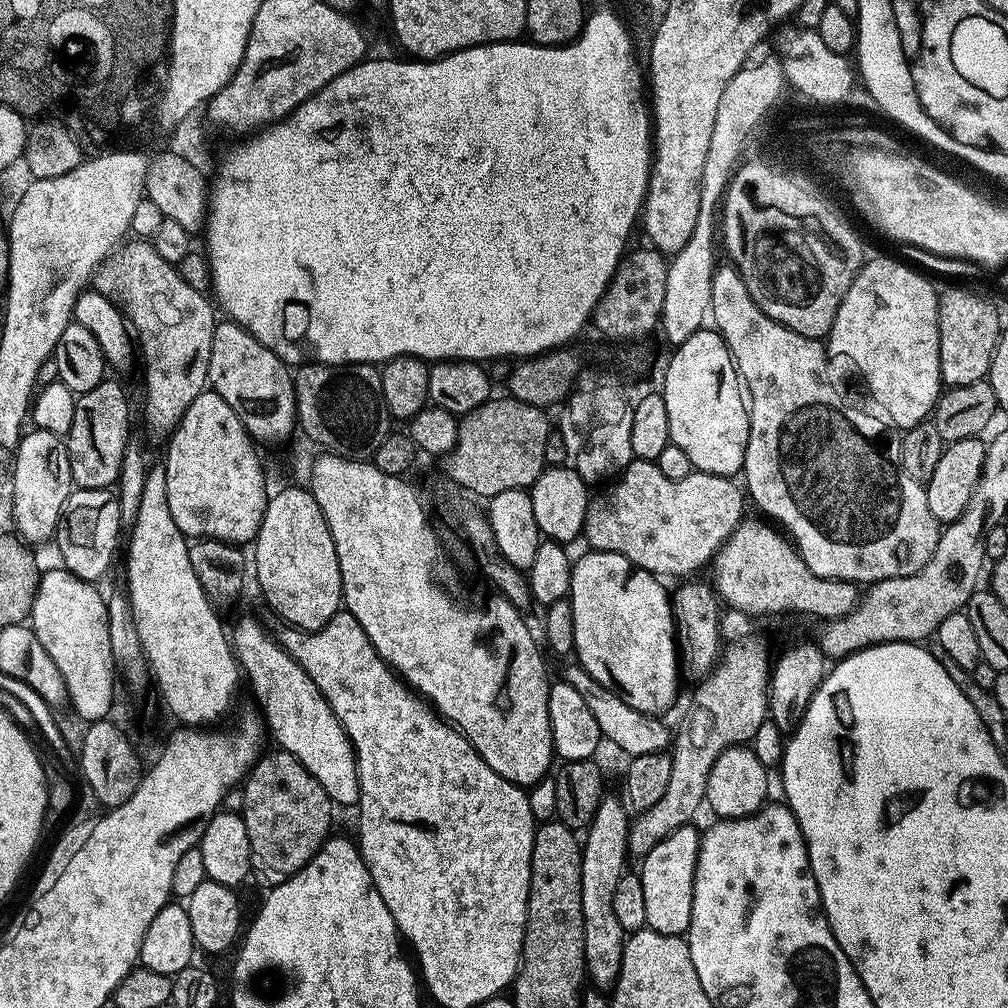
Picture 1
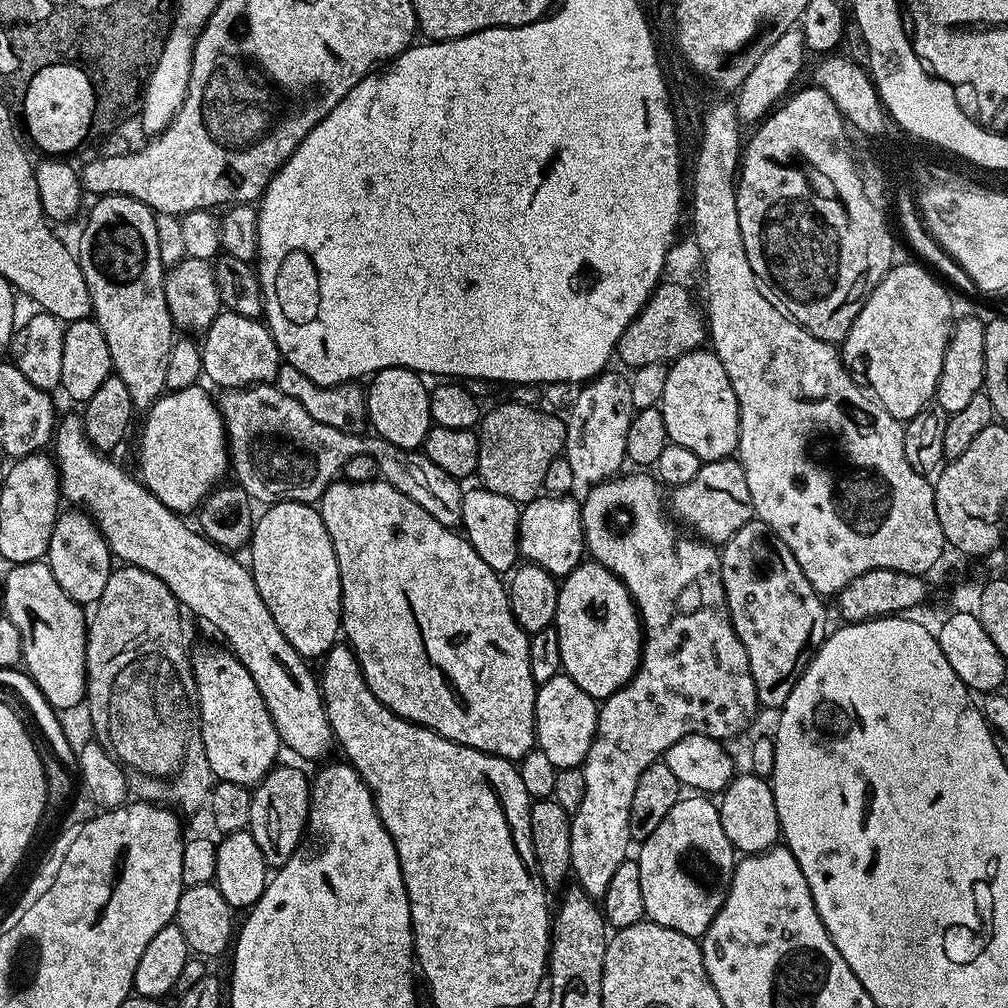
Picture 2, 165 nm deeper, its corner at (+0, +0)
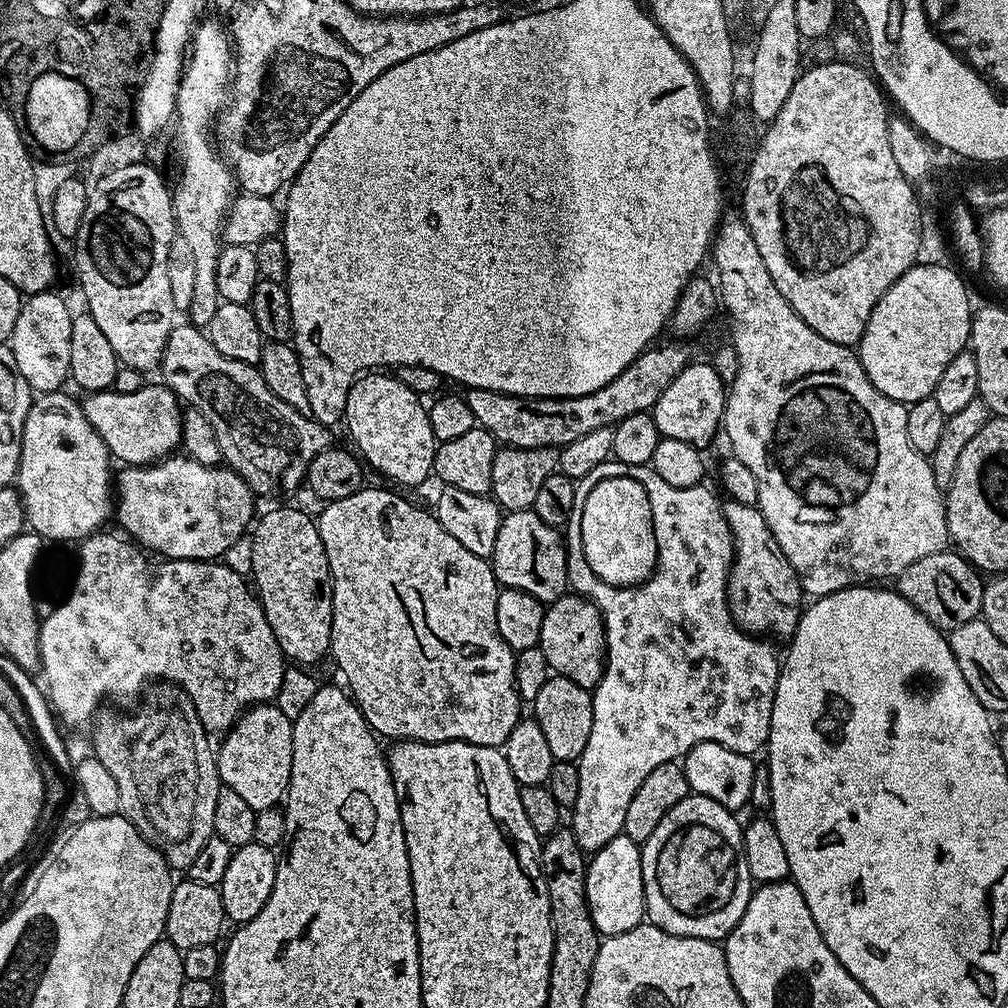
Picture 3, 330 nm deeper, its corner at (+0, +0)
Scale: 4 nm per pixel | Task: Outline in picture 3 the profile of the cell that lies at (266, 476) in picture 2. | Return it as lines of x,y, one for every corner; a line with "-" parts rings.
191,322
183,323
173,327
160,359
158,372
164,375
163,383
185,405
197,408
208,418
214,428
225,465
242,477
255,495
270,496
296,489
307,479
310,462
331,445
331,431
309,415
286,406
286,402
282,402
282,398
278,398
270,386
266,386
257,365
238,362
218,354
218,349
214,342
210,342
207,334

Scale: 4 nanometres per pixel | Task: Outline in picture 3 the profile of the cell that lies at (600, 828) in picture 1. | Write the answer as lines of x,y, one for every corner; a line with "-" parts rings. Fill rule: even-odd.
609,458
604,464
594,466
594,470
590,470
590,474
586,474
582,479
575,481
576,493
574,494
574,510
570,510
570,518
566,525
566,547
568,550
568,586
569,589
577,596
584,596
595,608
604,616
604,638
606,641
606,651
604,654
604,673
595,688
591,689
592,694
592,721
590,722
590,742
586,742
586,750
582,750
579,758
580,773
578,774
578,802
570,810
570,827
574,838
578,838
578,846
585,854
597,852
602,846
606,846
606,842
610,842
610,838
621,835
624,831
624,823
626,822
626,810
630,806
630,798
634,798
634,794
638,791
638,786
642,786
646,774
650,774
650,770
662,766
671,760
679,761
687,756
690,749
698,746
702,742
718,742
722,746
726,746
726,750
734,750
743,756
755,757
756,751
763,749
768,742
768,731
770,730
770,718
774,710
774,694
778,686
778,678
780,677
781,657
776,656
776,652
771,648
769,641
764,638
757,638
755,635
743,632
732,620
732,615
728,609
728,572
732,568
732,535
730,534
730,526
726,526
726,518
720,509
721,501
716,500
716,496
710,489
705,486
697,486
695,488
679,488
678,486
670,486
666,482
662,482
662,478
658,478
656,471
647,464
624,464
615,458
-
608,474
630,474
638,480
642,480
648,486
650,492
650,502
654,506
654,516
656,516
656,526
658,526
658,562
656,562
656,570
650,578
648,584
638,586
638,588
620,588
620,586
612,586
604,580
600,580
594,570
590,568
588,560
586,560
586,552
584,552
584,542
582,536
578,536
578,532
582,532
582,528
578,528
578,514
582,508
582,498
586,496
586,492
594,486
594,482
600,476
608,476

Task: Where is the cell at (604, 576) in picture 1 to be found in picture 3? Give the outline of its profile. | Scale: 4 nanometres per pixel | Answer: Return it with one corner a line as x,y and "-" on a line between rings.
566,594
545,607
538,646
555,675
570,678
570,682
591,690
604,673
604,616
584,596

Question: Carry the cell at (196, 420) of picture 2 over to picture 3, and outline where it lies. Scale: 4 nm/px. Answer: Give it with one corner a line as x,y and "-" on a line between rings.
145,383
144,387
134,390
134,394
115,390
89,392
83,397
82,407
90,426
94,426
102,442
106,442
109,457
113,461
121,460
121,465
154,464
165,456
173,455
181,447
182,408
172,389
163,383

